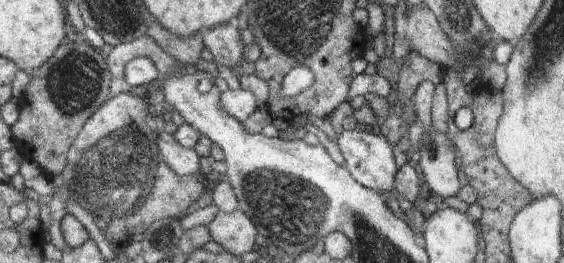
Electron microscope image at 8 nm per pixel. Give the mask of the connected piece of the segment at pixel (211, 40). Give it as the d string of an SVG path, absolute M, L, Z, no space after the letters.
M219 24L217 27L209 28L203 36L203 43L214 56L214 62L229 69L240 61L244 54L240 30L236 24Z

